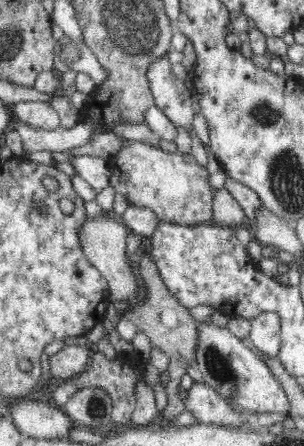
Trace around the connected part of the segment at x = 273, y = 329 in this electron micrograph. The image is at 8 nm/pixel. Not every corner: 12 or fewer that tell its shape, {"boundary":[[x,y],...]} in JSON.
{"boundary":[[266,311],[252,319],[247,340],[255,353],[278,357],[281,326]]}

